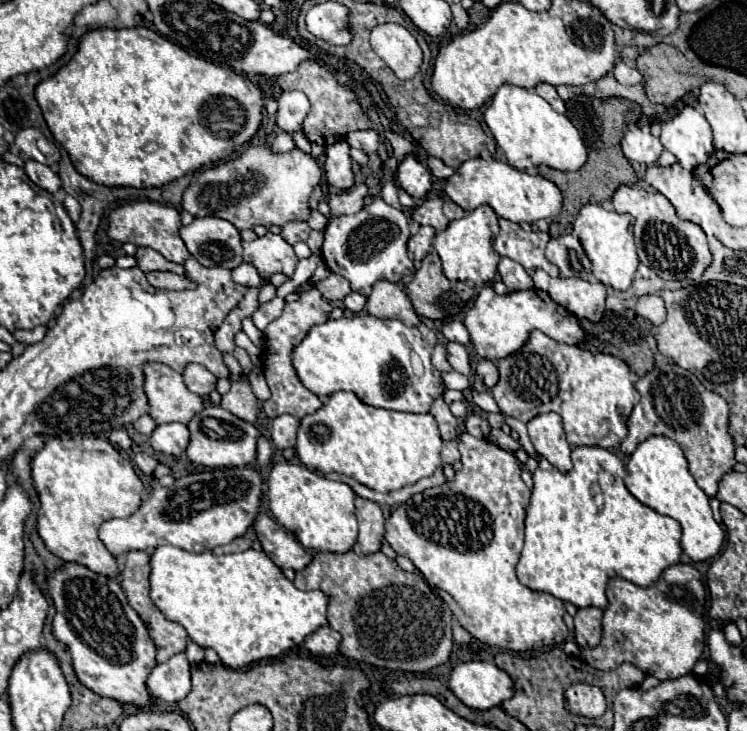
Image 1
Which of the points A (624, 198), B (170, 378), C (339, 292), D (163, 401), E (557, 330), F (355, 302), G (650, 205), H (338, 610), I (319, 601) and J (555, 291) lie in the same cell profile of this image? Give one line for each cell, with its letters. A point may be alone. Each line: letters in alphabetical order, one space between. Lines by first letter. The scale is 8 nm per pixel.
A G
B D
C
E
F
H
I
J

